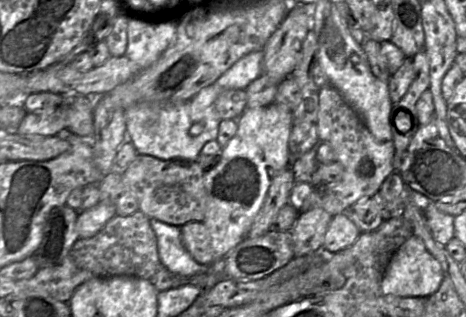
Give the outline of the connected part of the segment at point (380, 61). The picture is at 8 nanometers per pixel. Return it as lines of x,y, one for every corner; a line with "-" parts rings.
366,39
361,46
372,73
385,82
390,80
406,59
402,50
390,41

